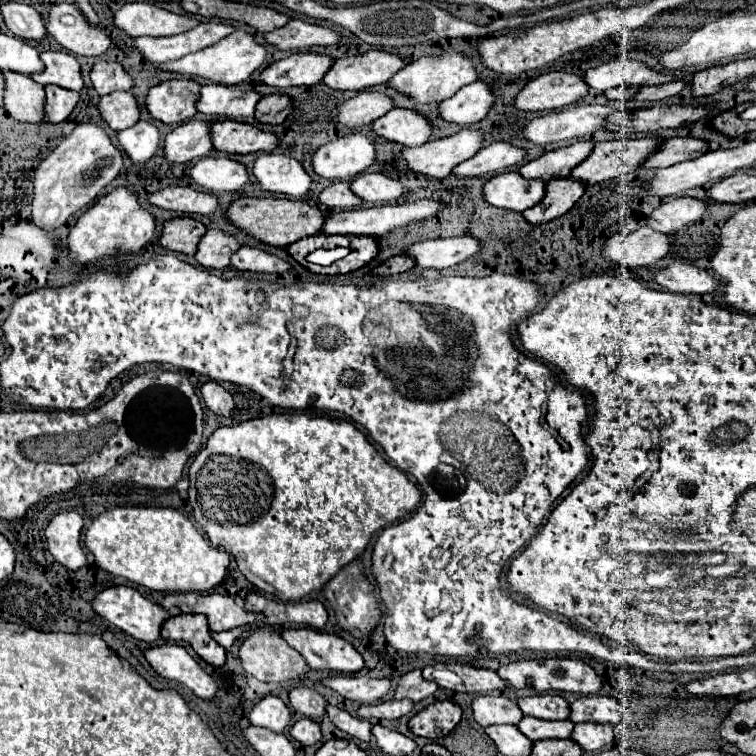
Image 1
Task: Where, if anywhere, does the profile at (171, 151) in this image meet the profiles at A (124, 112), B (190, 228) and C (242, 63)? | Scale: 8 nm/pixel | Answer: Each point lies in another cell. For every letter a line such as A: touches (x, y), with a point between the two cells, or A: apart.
A: apart
B: apart
C: apart

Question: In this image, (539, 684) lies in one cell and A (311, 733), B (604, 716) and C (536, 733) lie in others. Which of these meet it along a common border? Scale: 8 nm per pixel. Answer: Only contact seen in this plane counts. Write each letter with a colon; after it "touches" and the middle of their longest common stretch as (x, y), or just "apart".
A: apart
B: touches (586, 694)
C: apart

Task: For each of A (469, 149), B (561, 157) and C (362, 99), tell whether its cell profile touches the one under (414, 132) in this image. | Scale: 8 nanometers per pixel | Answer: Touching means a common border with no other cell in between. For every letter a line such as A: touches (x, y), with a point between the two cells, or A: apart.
A: touches (417, 145)
B: apart
C: touches (383, 115)

